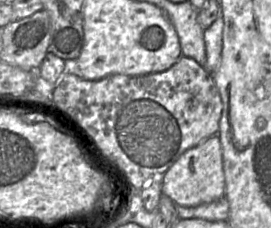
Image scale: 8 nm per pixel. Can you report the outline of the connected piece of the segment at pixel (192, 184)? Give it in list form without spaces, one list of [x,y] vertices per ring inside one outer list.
[[[212,136],[186,150],[162,175],[161,182],[162,196],[183,207],[195,207],[225,197],[222,148],[218,136]]]

